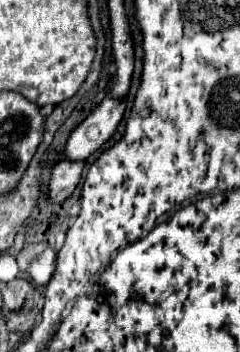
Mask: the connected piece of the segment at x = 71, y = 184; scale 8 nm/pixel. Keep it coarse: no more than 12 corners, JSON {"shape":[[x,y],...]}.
{"shape":[[65,160],[53,168],[51,202],[73,194],[85,162]]}

